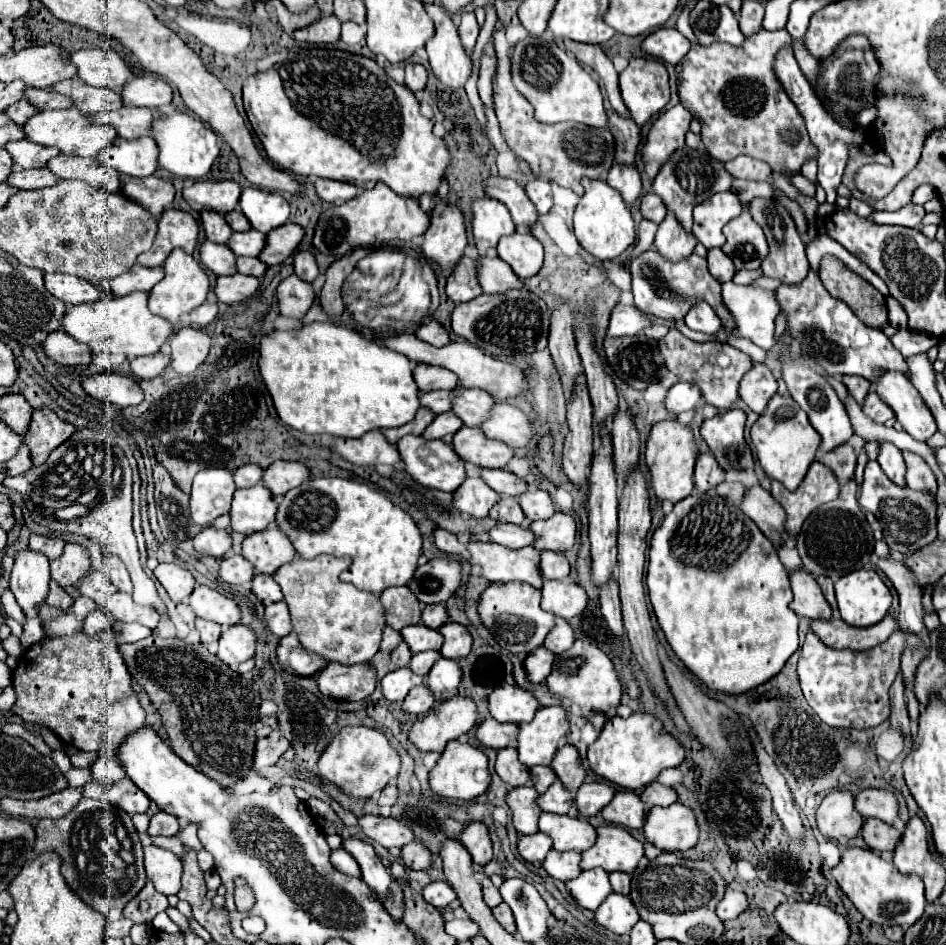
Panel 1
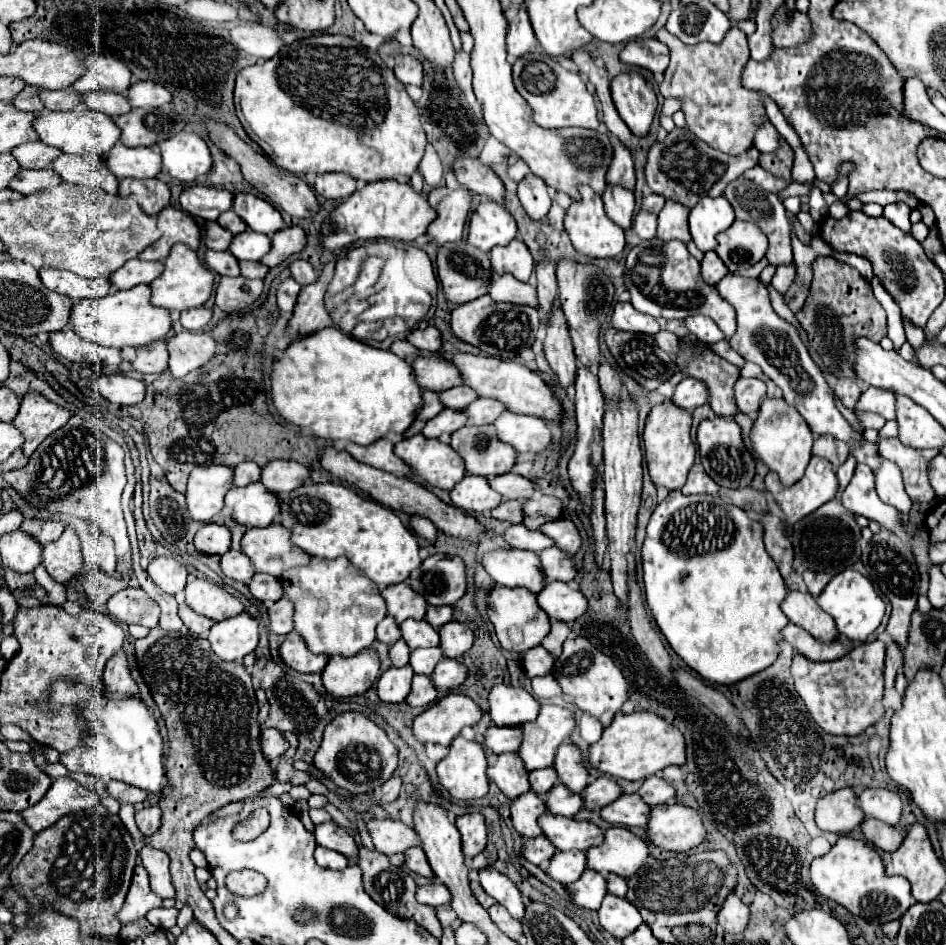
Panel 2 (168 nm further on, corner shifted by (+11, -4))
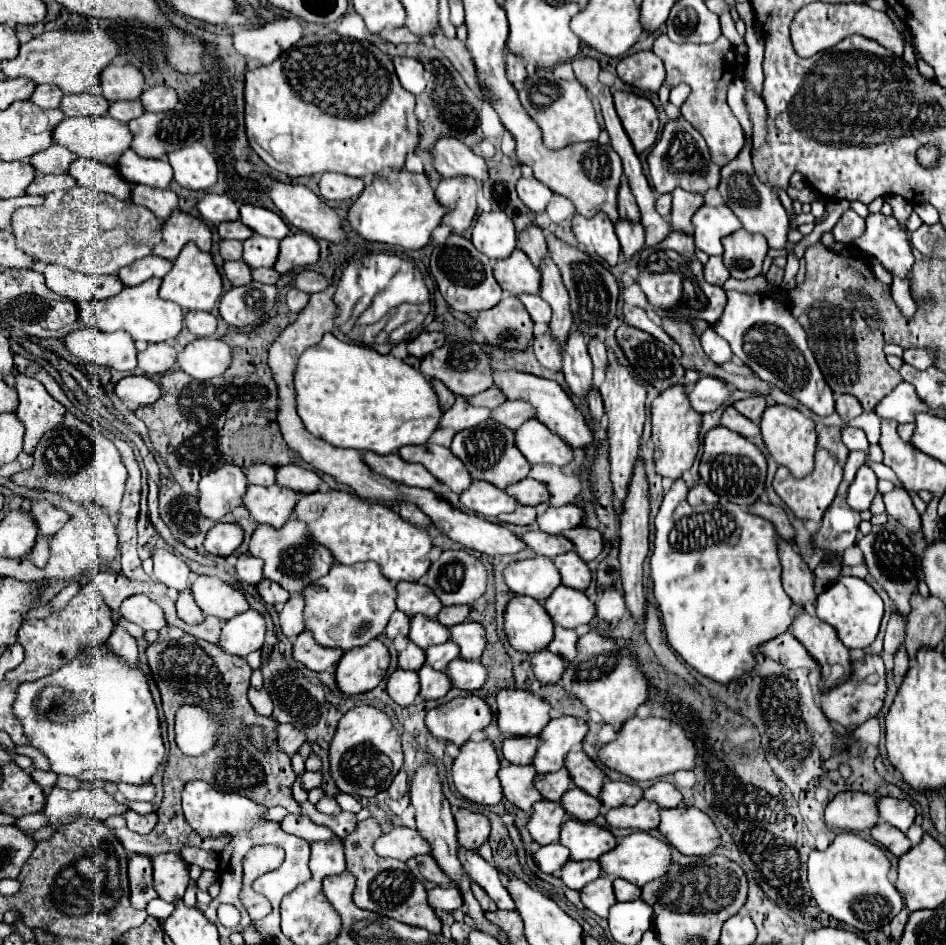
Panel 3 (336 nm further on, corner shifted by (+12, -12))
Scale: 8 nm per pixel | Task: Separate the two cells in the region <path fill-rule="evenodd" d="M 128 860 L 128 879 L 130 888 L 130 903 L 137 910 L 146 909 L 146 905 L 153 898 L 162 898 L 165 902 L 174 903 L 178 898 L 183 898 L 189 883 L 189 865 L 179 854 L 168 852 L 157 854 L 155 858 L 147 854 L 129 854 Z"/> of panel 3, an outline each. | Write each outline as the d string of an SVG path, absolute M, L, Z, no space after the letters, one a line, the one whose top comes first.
M168 852L157 854L152 860L154 889L165 902L174 903L183 898L189 883L189 865L179 854Z
M127 853L127 860L130 903L137 910L146 909L146 905L150 900L159 898L154 889L153 858L147 856L147 854Z

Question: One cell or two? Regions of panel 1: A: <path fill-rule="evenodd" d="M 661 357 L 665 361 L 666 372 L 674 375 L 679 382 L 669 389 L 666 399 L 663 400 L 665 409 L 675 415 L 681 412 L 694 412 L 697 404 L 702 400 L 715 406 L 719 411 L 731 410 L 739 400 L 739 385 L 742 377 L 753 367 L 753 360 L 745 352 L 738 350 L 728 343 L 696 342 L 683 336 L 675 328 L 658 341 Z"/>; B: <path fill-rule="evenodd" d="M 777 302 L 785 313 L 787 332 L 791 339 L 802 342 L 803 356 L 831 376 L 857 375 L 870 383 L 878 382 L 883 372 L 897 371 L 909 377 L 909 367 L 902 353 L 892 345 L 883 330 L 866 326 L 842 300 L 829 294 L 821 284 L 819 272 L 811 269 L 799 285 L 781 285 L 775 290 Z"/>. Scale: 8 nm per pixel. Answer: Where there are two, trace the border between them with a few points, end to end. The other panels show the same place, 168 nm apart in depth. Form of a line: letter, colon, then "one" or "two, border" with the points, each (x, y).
A: two, border (679, 381), (689, 381), (692, 383), (699, 390), (702, 399)
B: one

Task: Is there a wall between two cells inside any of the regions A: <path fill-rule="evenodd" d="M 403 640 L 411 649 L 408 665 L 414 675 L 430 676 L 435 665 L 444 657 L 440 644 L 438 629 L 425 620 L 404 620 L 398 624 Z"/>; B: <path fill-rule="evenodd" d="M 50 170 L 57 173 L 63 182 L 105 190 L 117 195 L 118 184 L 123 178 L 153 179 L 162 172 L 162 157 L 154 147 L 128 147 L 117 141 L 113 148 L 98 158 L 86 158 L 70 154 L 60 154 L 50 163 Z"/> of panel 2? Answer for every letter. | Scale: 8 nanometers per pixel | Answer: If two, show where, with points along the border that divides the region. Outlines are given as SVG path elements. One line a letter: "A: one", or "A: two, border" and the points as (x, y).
A: two, border (438, 645), (416, 647), (411, 651)
B: two, border (97, 158), (108, 170), (119, 180)

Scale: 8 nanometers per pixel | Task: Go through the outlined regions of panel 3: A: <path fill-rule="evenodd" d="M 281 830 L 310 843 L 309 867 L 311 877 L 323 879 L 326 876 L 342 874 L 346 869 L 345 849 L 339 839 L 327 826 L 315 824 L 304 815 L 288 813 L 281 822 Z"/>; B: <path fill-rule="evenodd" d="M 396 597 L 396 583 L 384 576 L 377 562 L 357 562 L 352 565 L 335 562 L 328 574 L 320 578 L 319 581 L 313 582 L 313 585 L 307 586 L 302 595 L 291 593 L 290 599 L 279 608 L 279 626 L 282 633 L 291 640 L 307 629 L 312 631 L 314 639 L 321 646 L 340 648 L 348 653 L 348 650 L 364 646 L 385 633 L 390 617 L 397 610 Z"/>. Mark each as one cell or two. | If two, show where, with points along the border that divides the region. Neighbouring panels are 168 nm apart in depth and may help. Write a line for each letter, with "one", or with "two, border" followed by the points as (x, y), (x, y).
A: two, border (339, 839), (317, 840), (310, 843)
B: two, border (301, 595), (304, 600), (302, 616), (305, 628)

